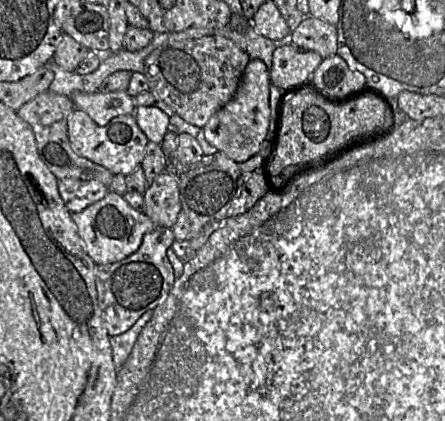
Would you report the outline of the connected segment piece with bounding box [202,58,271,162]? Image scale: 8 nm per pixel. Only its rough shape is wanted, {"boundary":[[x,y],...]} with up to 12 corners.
{"boundary":[[245,67],[232,99],[202,128],[206,141],[244,162],[270,123],[270,71]]}

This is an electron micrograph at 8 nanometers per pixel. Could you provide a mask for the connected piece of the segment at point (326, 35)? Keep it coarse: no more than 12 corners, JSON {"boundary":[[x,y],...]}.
{"boundary":[[305,16],[291,32],[300,49],[337,54],[337,29]]}

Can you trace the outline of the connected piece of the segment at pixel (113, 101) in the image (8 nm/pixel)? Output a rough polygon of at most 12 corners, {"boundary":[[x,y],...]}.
{"boundary":[[126,91],[74,92],[70,98],[100,126],[134,114]]}

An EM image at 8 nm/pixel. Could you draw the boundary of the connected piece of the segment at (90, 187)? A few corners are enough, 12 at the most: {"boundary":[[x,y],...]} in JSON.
{"boundary":[[58,179],[59,194],[71,213],[108,193],[97,180]]}

